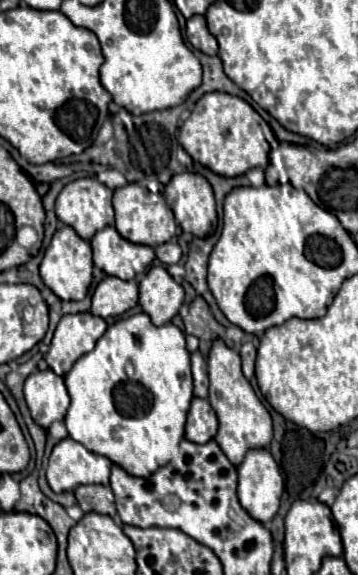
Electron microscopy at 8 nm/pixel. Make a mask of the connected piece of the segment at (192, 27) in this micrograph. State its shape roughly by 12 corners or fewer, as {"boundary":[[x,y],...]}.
{"boundary":[[204,16],[186,22],[186,38],[196,50],[216,54],[218,42]]}

